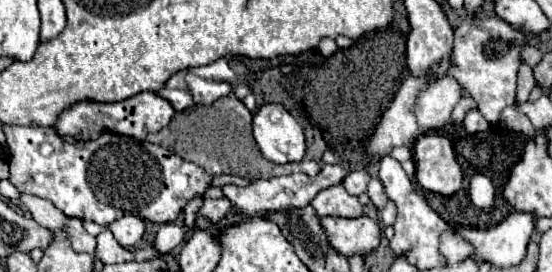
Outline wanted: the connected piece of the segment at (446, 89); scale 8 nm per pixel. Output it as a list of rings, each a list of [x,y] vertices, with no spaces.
[[[444,75],[438,81],[434,81],[416,99],[414,113],[418,125],[424,129],[444,127],[460,97],[462,97],[462,87],[454,77]]]

